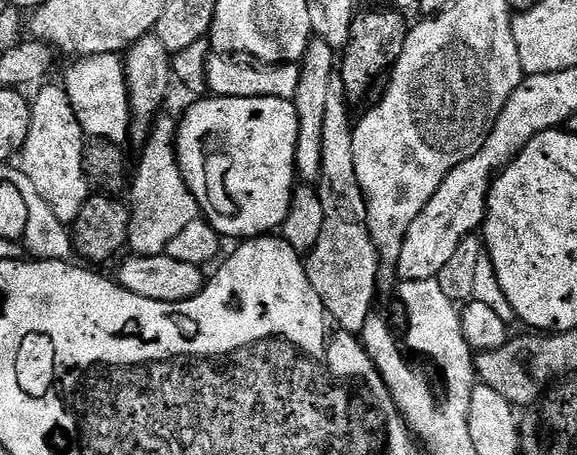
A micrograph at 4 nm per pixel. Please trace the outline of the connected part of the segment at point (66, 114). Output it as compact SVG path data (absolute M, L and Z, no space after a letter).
M41 85L40 95L36 99L33 97L30 102L32 119L22 151L22 172L27 176L28 184L35 187L54 215L58 216L58 220L71 224L78 212L82 212L82 204L86 204L90 197L90 187L82 172L82 152L86 135L78 124L78 116L74 116L70 96L64 91L63 85L48 85Z

